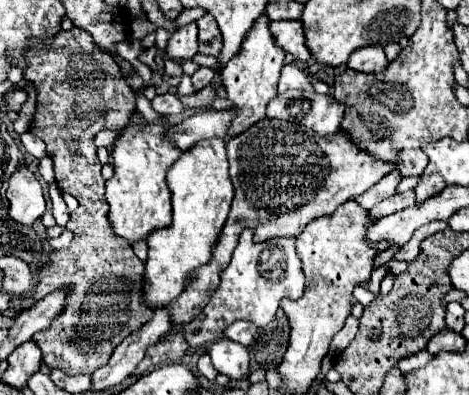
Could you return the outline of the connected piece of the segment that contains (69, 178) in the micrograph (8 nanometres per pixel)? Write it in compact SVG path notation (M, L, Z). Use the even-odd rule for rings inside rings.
M61 30L49 42L41 42L39 38L33 38L29 42L29 48L25 50L25 70L23 78L33 82L37 86L37 106L31 116L29 132L37 138L41 138L47 144L47 156L53 160L55 180L61 192L69 192L77 198L79 208L71 212L67 228L73 232L73 242L65 250L57 250L49 254L49 260L45 266L37 270L37 282L29 296L25 296L21 306L33 308L41 298L47 294L63 288L67 290L67 300L61 310L61 314L49 324L47 330L41 330L33 336L33 342L43 352L43 362L53 370L59 368L67 374L93 374L97 368L105 366L113 354L113 350L133 332L137 326L143 326L149 318L153 318L153 308L145 306L145 298L141 298L141 290L145 288L143 282L143 262L135 256L129 242L123 238L115 238L109 220L105 204L105 178L101 176L101 162L97 158L97 146L93 144L97 132L107 128L123 128L129 124L129 114L135 110L135 94L127 86L121 70L117 64L113 64L111 56L101 52L93 38L81 30Z

